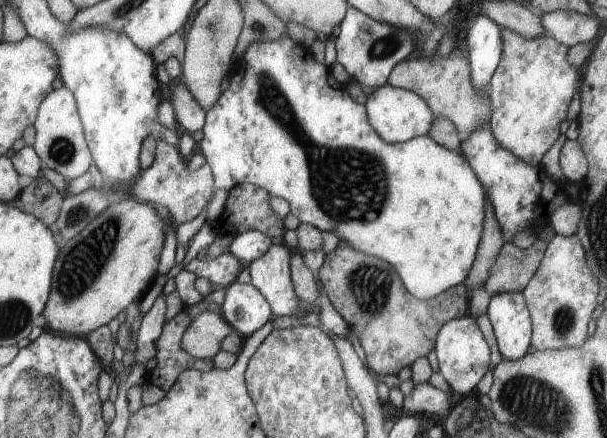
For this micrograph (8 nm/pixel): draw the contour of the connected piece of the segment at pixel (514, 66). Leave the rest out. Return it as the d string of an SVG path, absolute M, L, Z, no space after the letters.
M502 28L503 51L500 62L493 74L493 81L488 90L493 104L491 131L497 141L512 151L518 158L536 166L550 146L558 140L560 122L566 118L574 90L580 88L580 70L567 61L569 47L558 42L550 35L538 35L534 38L523 37L516 31Z

